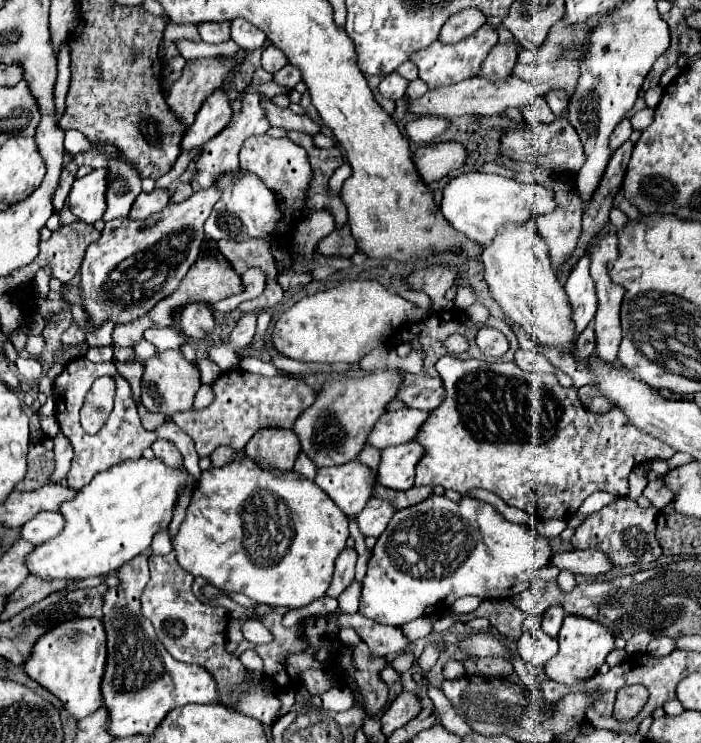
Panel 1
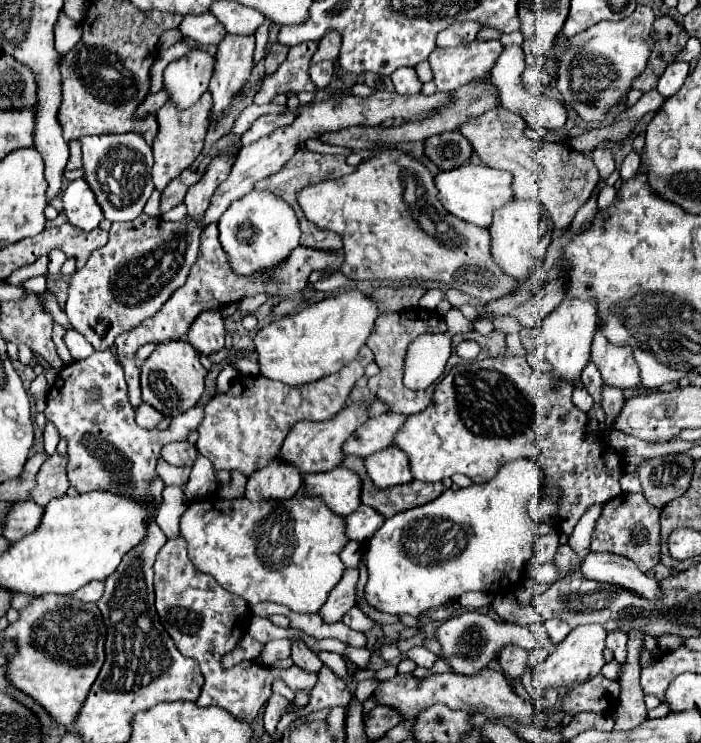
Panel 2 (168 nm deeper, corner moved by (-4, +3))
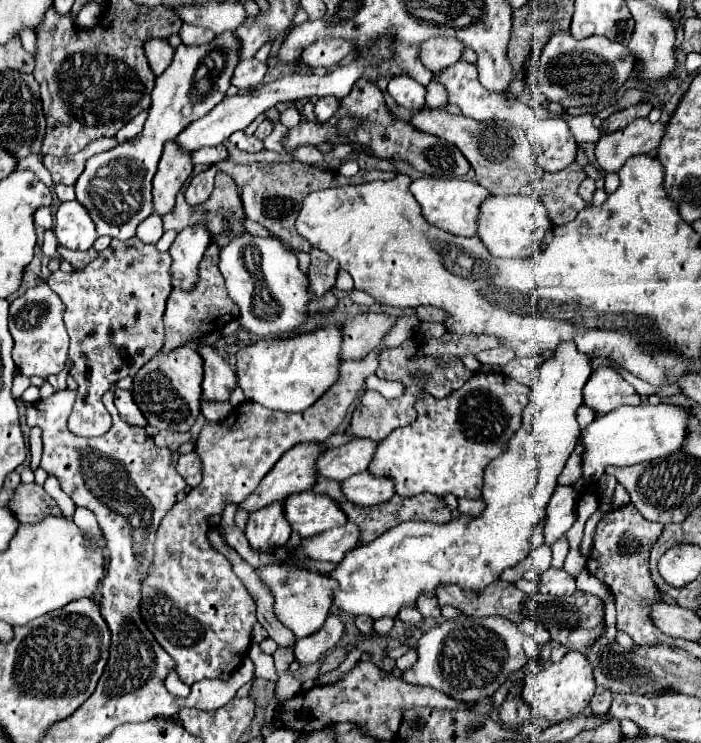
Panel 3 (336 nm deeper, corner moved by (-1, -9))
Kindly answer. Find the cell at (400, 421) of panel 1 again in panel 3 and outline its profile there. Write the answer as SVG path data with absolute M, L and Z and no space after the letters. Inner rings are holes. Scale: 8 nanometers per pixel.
M354 438L352 442L326 450L316 468L320 476L332 480L346 480L352 474L364 472L370 466L370 460L378 448L378 442L372 438Z

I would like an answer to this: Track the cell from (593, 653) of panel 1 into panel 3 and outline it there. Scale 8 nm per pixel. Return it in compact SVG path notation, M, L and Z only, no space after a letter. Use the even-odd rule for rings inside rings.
M572 650L572 652L566 652L560 662L546 666L542 672L526 674L522 696L524 696L524 702L528 702L532 714L538 714L552 722L560 722L580 714L590 704L594 690L596 690L596 682L594 682L592 664L588 662L586 654Z

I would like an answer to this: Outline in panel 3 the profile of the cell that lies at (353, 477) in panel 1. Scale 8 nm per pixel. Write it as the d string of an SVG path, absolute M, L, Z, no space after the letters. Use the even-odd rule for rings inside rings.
M312 490L288 496L284 510L290 526L302 538L316 536L324 530L348 522L348 516L344 514L344 510L336 500L332 500L328 494L318 494Z

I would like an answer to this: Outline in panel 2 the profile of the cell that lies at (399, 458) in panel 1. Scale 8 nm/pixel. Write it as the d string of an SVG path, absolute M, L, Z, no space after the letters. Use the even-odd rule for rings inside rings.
M385 448L365 458L365 468L371 482L377 488L391 488L413 480L409 470L409 458L399 448Z

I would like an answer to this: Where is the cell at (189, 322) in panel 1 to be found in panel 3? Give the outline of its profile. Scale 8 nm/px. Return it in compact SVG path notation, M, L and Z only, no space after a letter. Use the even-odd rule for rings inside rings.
M198 346L198 354L204 360L204 382L202 382L202 400L228 400L238 378L232 366L216 352L212 346Z

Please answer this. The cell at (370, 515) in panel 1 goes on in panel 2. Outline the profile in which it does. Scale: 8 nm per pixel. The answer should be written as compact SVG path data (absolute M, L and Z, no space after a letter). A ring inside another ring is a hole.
M361 504L353 514L345 516L345 536L359 544L367 544L383 522L385 520L383 516L379 516L379 512Z

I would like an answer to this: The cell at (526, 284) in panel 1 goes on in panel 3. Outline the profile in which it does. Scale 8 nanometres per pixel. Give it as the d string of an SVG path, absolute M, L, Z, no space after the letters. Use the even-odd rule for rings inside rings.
M492 196L480 206L478 238L492 256L528 258L532 254L532 246L542 244L548 228L552 228L552 222L544 204L530 196Z

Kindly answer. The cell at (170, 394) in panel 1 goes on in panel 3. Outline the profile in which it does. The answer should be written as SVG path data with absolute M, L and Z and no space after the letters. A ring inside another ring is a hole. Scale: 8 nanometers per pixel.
M180 346L168 354L158 352L134 376L132 396L150 426L154 426L158 430L188 432L192 428L196 416L200 414L200 396L202 396L200 354L190 346Z

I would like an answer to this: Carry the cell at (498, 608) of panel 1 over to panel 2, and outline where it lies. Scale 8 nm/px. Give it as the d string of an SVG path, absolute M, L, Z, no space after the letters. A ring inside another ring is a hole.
M507 646L501 650L499 654L499 664L503 668L503 674L509 680L517 680L523 676L525 668L527 668L527 650L517 648L517 646Z

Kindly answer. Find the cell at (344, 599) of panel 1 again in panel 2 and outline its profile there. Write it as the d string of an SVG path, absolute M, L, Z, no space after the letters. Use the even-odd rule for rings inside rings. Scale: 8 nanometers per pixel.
M353 606L353 608L345 614L343 624L347 624L349 628L353 628L353 630L357 630L357 632L367 632L367 630L371 630L371 628L375 626L375 620L369 618L367 614L363 614L357 606Z

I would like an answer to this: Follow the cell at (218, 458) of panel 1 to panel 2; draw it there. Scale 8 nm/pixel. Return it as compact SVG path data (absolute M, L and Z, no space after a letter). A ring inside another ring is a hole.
M231 472L231 484L219 487L216 495L224 499L239 498L245 494L245 486L247 486L247 478L241 472Z

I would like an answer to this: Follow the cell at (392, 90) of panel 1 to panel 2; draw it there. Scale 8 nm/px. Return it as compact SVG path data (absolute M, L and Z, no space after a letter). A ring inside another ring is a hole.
M399 68L391 74L391 82L397 90L397 94L419 94L421 92L421 80L417 78L417 72L413 68Z

